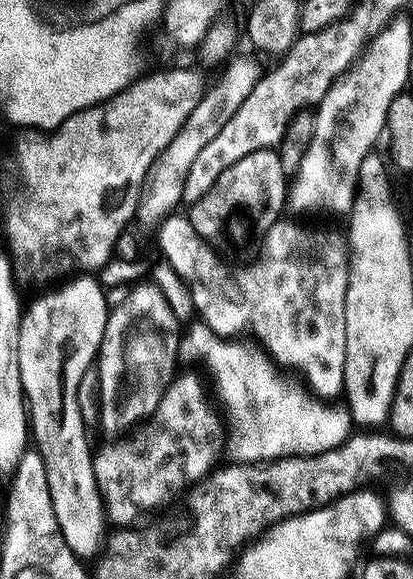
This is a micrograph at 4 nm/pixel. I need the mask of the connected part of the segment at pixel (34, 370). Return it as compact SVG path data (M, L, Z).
M91 275L76 276L47 291L52 293L37 298L31 306L27 305L20 319L20 341L17 343L21 383L29 414L29 433L33 438L33 445L34 443L36 445L34 448L45 463L49 499L53 503L53 515L57 515L61 535L67 546L80 559L88 559L87 557L91 555L93 557L100 550L105 537L105 532L103 533L105 501L94 479L93 450L91 451L91 445L87 442L89 429L83 423L82 409L78 401L82 376L87 369L96 364L105 341L109 304L107 305L107 297L103 294L104 286L102 284L99 286L95 279Z

